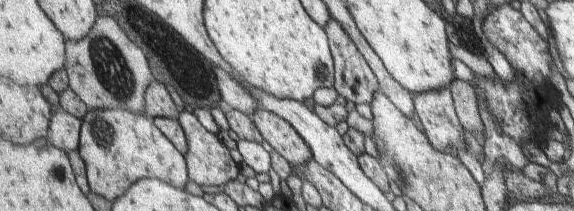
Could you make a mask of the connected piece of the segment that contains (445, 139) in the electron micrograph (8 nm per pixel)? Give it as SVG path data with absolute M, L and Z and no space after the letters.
M449 88L430 90L413 96L415 111L423 131L437 150L449 154L450 149L464 148L464 127L456 115L454 97Z

